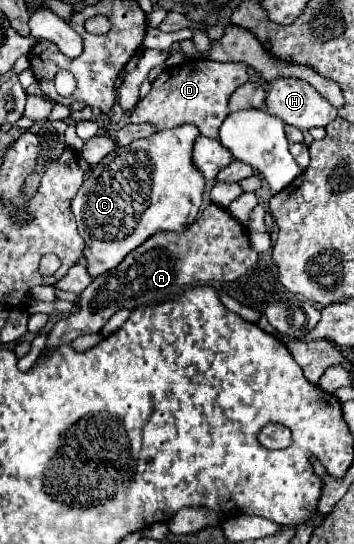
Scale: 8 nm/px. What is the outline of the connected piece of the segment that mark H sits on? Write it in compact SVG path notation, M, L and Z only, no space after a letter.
M276 79L268 85L268 97L266 97L266 111L272 115L278 115L284 123L298 127L300 131L308 131L312 127L326 127L330 121L334 121L338 115L338 109L326 101L310 83L302 79Z

